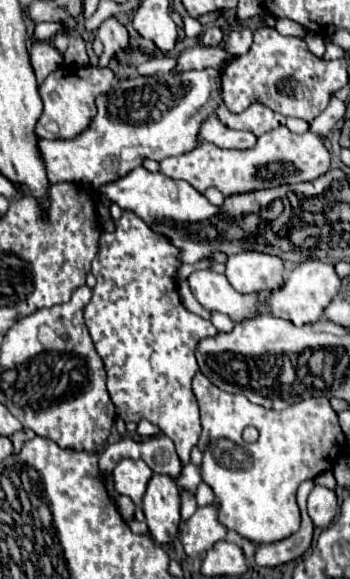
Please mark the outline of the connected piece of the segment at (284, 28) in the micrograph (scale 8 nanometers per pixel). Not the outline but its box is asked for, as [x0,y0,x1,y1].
[275,18,307,38]

